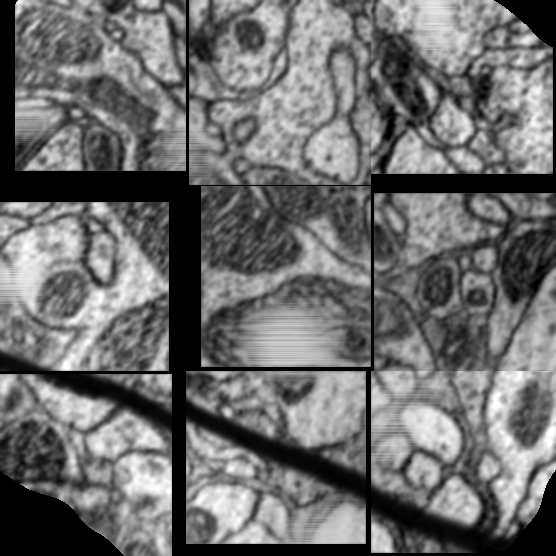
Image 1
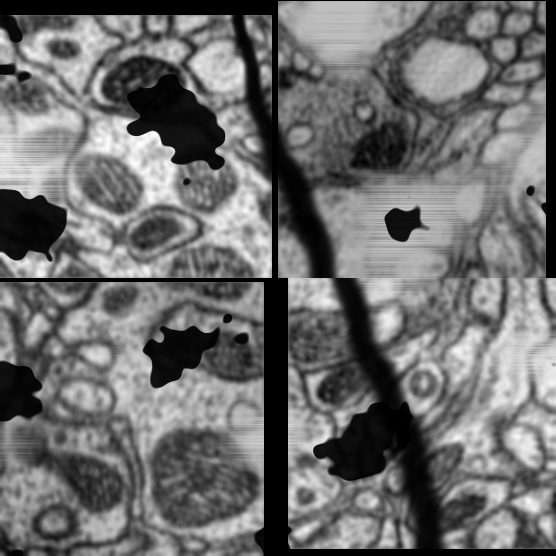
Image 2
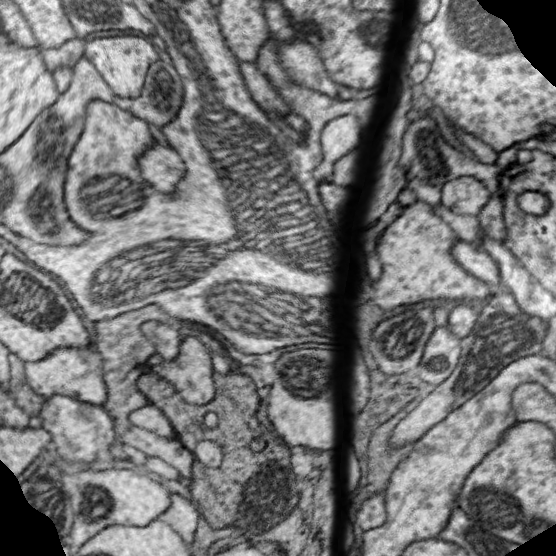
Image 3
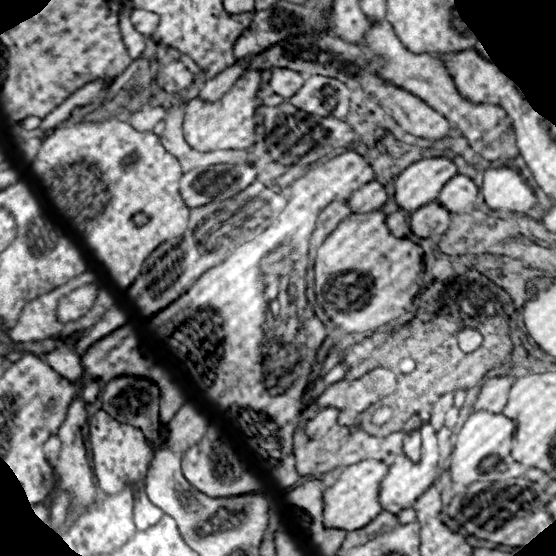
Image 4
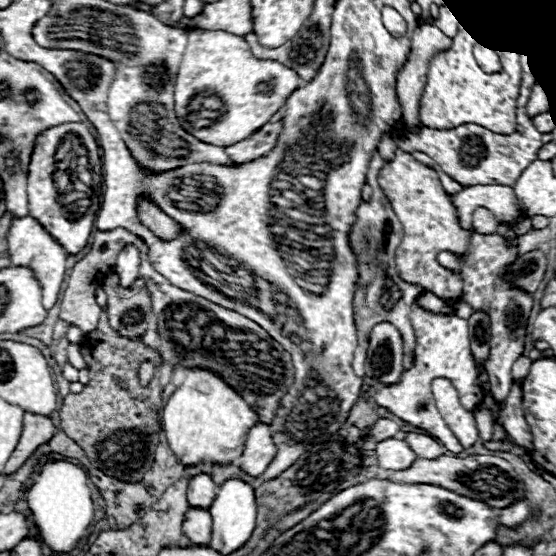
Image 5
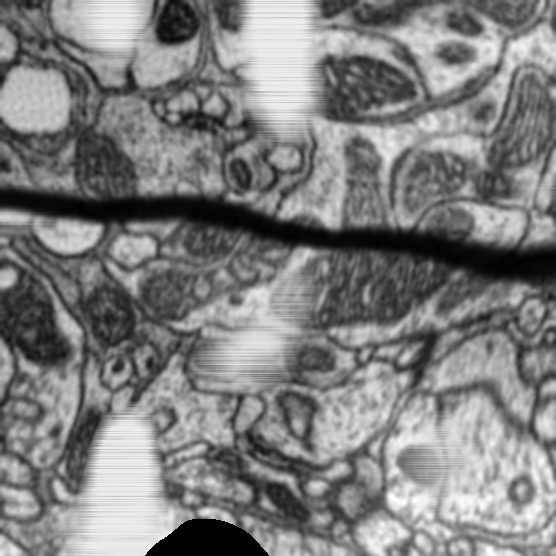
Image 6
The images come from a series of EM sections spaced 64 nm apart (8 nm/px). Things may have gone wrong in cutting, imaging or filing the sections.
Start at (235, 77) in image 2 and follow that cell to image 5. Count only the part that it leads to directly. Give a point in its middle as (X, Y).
(31, 245)

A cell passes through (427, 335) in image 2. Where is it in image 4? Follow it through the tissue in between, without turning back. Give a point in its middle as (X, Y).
(293, 137)

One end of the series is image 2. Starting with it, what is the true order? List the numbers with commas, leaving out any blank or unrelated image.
2, 4, 3, 1, 6, 5

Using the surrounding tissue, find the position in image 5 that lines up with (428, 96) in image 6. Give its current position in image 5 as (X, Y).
(77, 114)

